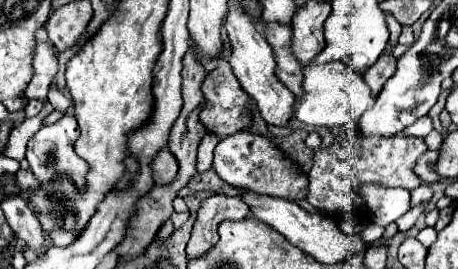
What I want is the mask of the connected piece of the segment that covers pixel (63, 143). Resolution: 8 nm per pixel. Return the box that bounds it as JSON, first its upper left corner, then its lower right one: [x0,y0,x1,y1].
[25,115,87,187]

